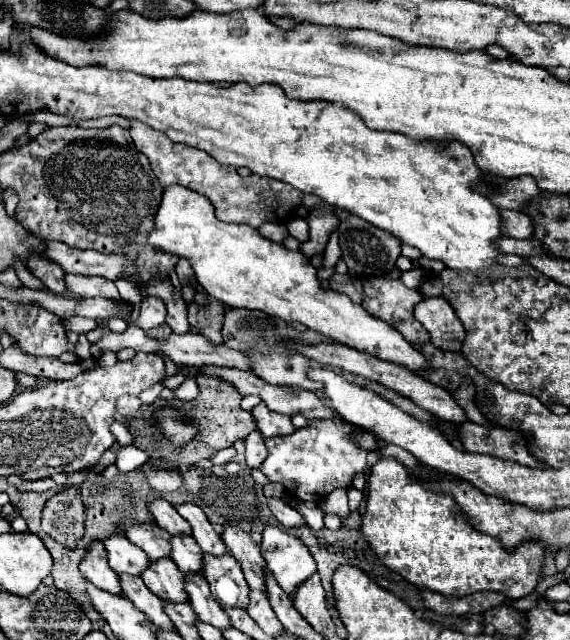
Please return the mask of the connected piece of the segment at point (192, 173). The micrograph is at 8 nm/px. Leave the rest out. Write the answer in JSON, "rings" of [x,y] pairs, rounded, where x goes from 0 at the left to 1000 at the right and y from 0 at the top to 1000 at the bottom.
{"rings":[[[226,188],[230,200],[230,216],[240,228],[244,238],[251,238],[265,263],[282,284],[282,291],[300,291],[300,288],[318,288],[332,297],[346,297],[360,309],[370,313],[377,322],[377,338],[391,347],[416,347],[416,350],[433,350],[444,356],[454,356],[465,347],[482,347],[482,350],[504,350],[518,334],[518,328],[528,322],[532,300],[521,300],[514,291],[475,281],[475,278],[423,278],[412,263],[384,256],[374,244],[367,244],[360,234],[304,225],[286,206],[275,206],[261,200],[258,194],[247,194],[244,188]]]}

